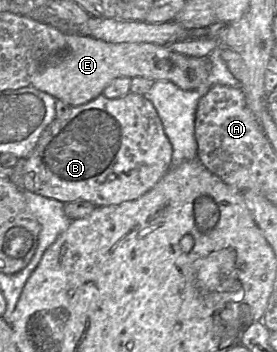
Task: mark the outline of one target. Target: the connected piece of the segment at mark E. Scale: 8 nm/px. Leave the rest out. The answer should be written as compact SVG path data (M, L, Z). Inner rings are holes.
M66 33L66 48L58 59L46 64L33 78L31 86L70 106L86 104L101 95L119 77L145 77L171 81L183 90L197 89L208 77L207 57L190 57L173 52L168 46L154 43L110 43L78 33Z

